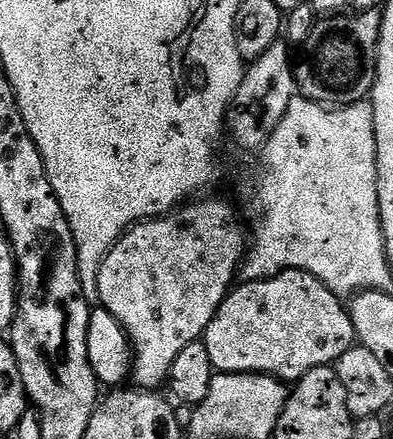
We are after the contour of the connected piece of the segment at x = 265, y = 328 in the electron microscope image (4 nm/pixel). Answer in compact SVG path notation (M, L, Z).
M289 269L278 273L275 277L270 277L267 281L246 281L242 283L242 286L240 285L231 288L230 292L226 294L226 298L220 303L212 323L208 323L204 334L204 343L208 347L208 359L212 359L212 367L215 371L220 373L263 373L269 377L275 377L276 380L283 383L297 383L304 375L308 375L310 369L321 365L333 366L334 362L340 359L340 355L344 355L344 351L355 348L356 338L349 312L344 311L343 302L335 293L328 291L328 287L324 287L324 283L320 283L320 279L299 269Z

